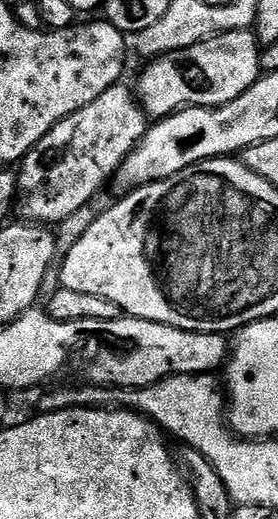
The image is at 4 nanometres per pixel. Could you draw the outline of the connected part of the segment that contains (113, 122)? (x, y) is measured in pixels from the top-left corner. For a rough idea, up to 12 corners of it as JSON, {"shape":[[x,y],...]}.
{"shape":[[112,86],[36,143],[16,173],[21,220],[78,213],[144,139]]}

